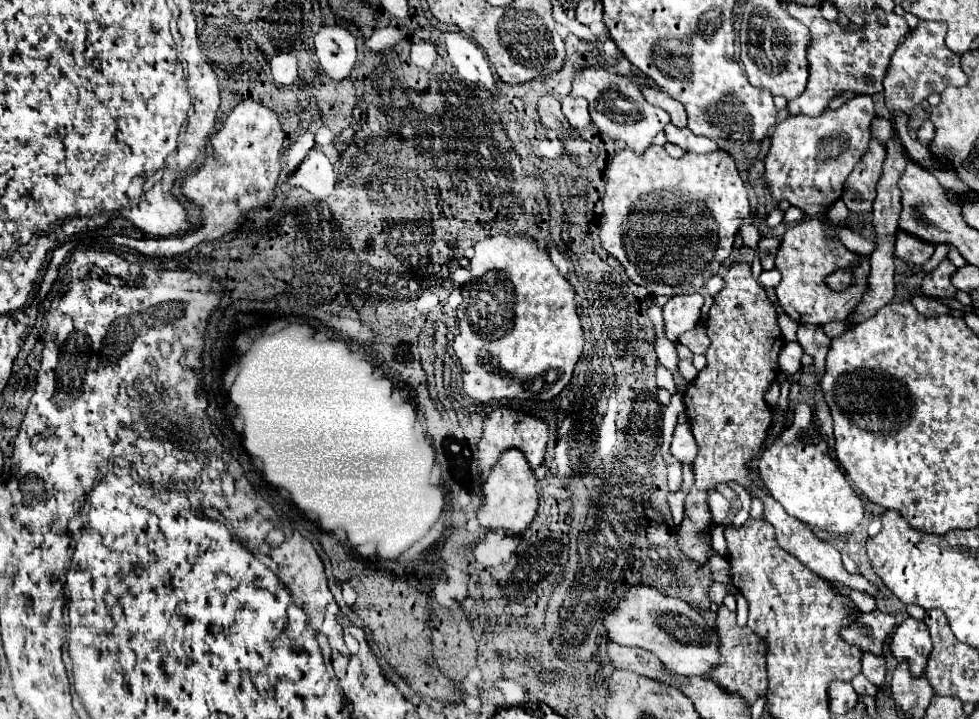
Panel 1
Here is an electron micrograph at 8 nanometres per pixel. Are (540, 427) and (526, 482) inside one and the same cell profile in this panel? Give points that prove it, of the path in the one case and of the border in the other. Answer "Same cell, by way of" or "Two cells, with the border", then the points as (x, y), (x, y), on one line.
Two cells, with the border (486, 475), (492, 469), (492, 466), (496, 464), (498, 458), (503, 453), (506, 453), (506, 450), (511, 449), (521, 450), (530, 468), (534, 470)

